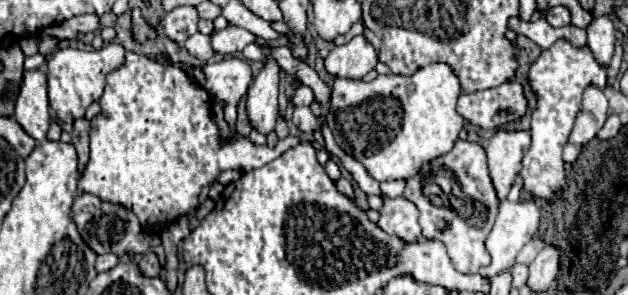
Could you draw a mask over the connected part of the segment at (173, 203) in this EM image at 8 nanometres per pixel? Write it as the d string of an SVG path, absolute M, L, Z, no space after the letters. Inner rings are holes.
M127 52L127 54L125 54L125 64L123 64L119 70L109 72L107 84L105 84L105 92L103 92L99 104L101 104L101 112L91 120L91 132L89 132L89 136L91 136L91 156L89 156L89 162L87 162L85 172L81 174L81 180L79 180L79 186L77 186L77 188L79 188L81 192L95 194L95 196L99 196L101 200L115 202L115 204L123 204L125 208L133 210L133 212L137 214L141 226L145 228L145 232L151 232L151 234L165 230L167 224L175 222L181 214L193 212L193 210L197 208L197 204L199 204L199 192L203 190L203 186L211 184L211 182L217 178L219 172L229 170L229 168L243 168L245 172L249 172L249 170L253 170L253 168L265 166L267 162L279 158L285 150L289 150L289 148L293 148L293 146L297 146L297 144L303 142L299 136L291 136L291 134L289 134L287 138L279 140L275 148L269 148L267 144L265 144L265 146L259 146L259 144L253 144L249 138L241 138L241 140L237 140L235 144L231 144L231 152L225 152L225 146L219 142L219 130L217 130L217 126L215 126L213 120L211 120L211 98L209 98L209 94L205 92L205 88L201 88L201 86L197 86L195 82L191 82L189 76L185 74L185 70L175 68L175 66L171 66L171 64L161 64L161 62L149 60L147 56L139 56L139 54L135 54L135 52Z

